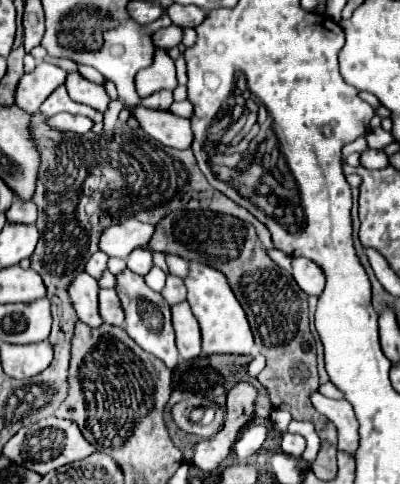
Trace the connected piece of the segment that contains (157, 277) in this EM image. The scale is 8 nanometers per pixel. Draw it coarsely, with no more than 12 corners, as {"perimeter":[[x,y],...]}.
{"perimeter":[[153,267],[145,279],[151,289],[161,291],[167,275]]}

